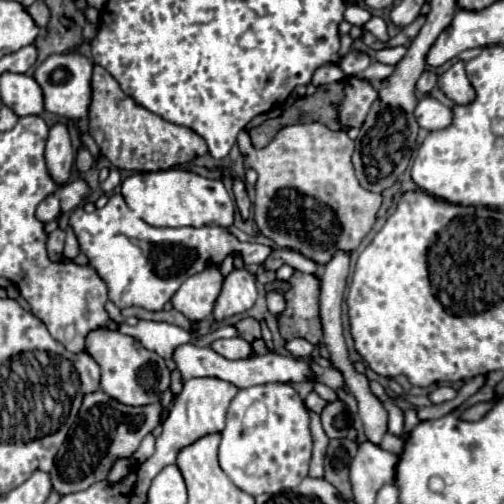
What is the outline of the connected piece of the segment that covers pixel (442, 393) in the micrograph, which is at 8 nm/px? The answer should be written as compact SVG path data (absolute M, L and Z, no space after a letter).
M441 385L441 387L437 387L437 389L433 389L429 393L431 403L445 403L445 401L449 401L453 397L455 397L455 389L449 387L449 385Z

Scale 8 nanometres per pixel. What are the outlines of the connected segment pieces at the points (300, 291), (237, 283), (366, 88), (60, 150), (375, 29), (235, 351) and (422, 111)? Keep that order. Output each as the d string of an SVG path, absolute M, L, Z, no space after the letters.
M295 271L289 279L289 291L283 295L287 307L277 315L279 333L285 341L303 337L317 345L323 337L319 319L319 279Z
M245 267L233 269L225 283L223 283L223 291L215 303L213 309L213 317L215 321L223 321L227 317L245 313L247 309L253 307L255 299L257 299L257 285L255 285L257 277L255 273L251 273Z
M359 77L347 79L343 87L343 99L339 103L339 123L343 127L359 127L377 97L379 95L369 81Z
M65 123L53 125L49 131L47 147L45 147L45 161L47 161L51 177L59 185L63 185L69 179L73 159L75 155L73 155L73 147L69 139L69 127Z
M371 17L363 27L365 27L367 31L371 31L379 41L389 41L387 27L385 27L385 21L383 21L381 17Z
M241 337L217 339L217 341L211 345L211 349L217 351L219 355L227 357L227 359L251 359L251 357L255 357L255 355L253 355L253 349L251 349L251 343L247 343L247 341L241 339Z
M425 95L415 107L415 119L417 119L419 127L423 127L427 131L437 131L437 129L445 129L451 125L453 113L447 105L443 105L435 97Z

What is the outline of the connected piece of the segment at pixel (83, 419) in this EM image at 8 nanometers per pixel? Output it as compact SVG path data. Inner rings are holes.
M101 389L89 393L83 399L77 423L71 429L63 447L59 449L55 457L55 467L49 473L53 489L59 491L61 495L67 495L83 491L97 481L103 481L119 457L131 457L137 451L143 437L159 425L159 415L161 415L159 403L145 407L129 407L115 401Z

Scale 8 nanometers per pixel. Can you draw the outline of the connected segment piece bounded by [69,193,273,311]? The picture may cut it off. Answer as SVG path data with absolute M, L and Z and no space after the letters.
M119 193L111 195L109 203L93 213L77 207L69 217L69 225L77 235L81 253L89 257L89 265L105 279L109 299L119 309L135 305L149 311L161 311L181 283L199 273L207 263L221 263L229 253L239 253L245 265L259 265L273 251L269 245L241 243L219 225L175 229L147 225L125 205Z

